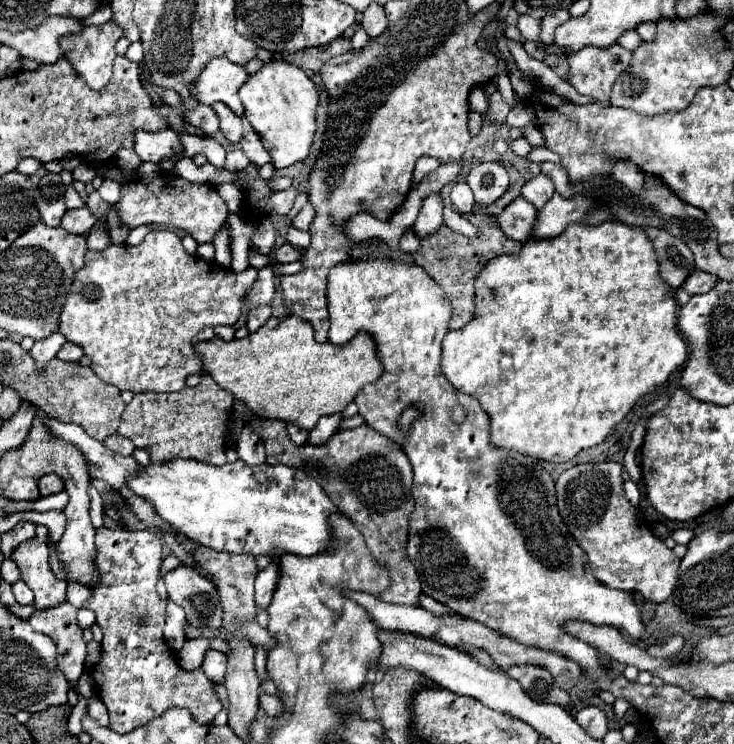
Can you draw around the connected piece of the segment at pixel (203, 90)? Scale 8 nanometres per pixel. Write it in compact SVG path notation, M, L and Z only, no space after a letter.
M225 56L213 58L199 78L189 84L189 94L199 104L213 104L223 102L227 104L237 116L243 116L243 104L237 96L237 90L243 86L243 82L249 78L249 72L245 66L233 64Z

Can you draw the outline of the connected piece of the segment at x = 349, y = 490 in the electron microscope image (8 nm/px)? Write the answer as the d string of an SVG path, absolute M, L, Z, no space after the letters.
M249 416L247 424L263 438L269 464L281 462L291 468L301 468L307 476L313 476L321 488L325 488L331 500L355 522L371 556L377 560L377 564L389 570L391 584L381 594L381 600L391 604L417 602L421 594L421 582L407 556L407 526L415 506L411 496L413 472L405 452L367 424L355 430L341 430L337 436L333 436L333 440L329 440L329 444L323 446L293 444L289 436L281 436L287 434L285 422L281 420Z

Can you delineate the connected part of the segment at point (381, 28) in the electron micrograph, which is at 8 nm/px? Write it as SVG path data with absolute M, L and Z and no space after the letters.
M371 4L371 6L363 12L361 26L365 28L365 32L367 32L371 38L375 38L375 36L379 36L381 32L385 32L385 28L387 28L385 8L379 6L379 4Z

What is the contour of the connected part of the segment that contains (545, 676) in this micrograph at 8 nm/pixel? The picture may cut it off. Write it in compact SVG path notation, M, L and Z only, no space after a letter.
M513 666L507 670L507 674L515 678L525 688L525 692L537 702L559 706L569 704L569 692L557 688L557 684L553 684L553 676L549 676L549 672L545 672L543 668Z

